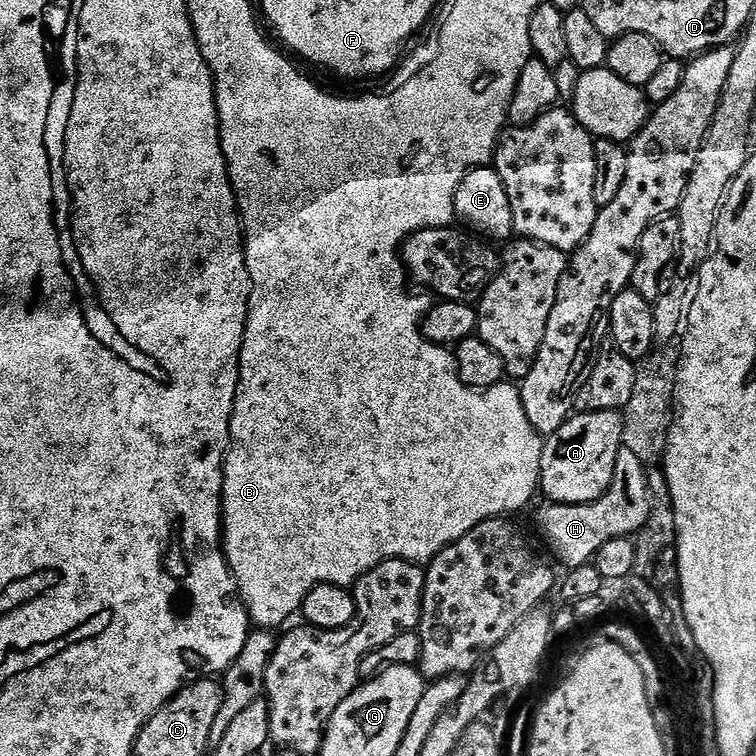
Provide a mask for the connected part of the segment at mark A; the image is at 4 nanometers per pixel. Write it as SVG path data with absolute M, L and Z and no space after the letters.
M581 412L569 415L564 425L547 437L542 450L540 463L541 493L548 495L547 499L553 504L592 504L610 486L614 478L614 466L618 462L623 430L623 415L620 412Z

